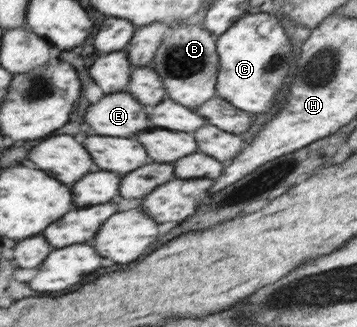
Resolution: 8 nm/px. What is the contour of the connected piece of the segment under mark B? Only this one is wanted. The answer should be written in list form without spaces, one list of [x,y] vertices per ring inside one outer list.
[[[198,25],[171,26],[170,33],[161,39],[162,45],[154,56],[153,63],[156,72],[167,89],[168,97],[182,106],[196,108],[206,105],[216,93],[216,75],[218,71],[217,37]]]

